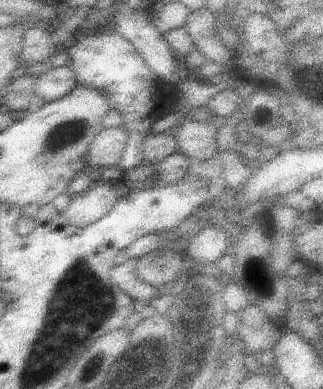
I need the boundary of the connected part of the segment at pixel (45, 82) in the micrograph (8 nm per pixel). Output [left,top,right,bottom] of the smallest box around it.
[35,62,76,103]

